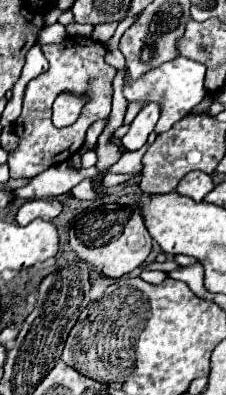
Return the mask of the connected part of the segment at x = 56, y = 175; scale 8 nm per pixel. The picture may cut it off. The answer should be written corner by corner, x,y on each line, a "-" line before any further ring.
64,161
46,169
46,171
36,175
30,183
22,189
16,189
18,199
46,199
46,197
58,197
68,193
74,185
78,185
84,177
98,177
98,167
90,169
80,169
72,171
69,162

